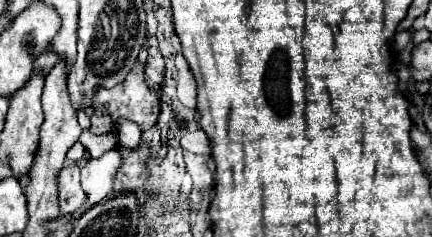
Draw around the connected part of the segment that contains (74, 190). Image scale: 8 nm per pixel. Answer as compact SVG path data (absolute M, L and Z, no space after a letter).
M69 164L61 170L59 174L59 200L61 200L61 214L73 214L83 202L85 202L85 192L81 190L79 184L79 166Z

